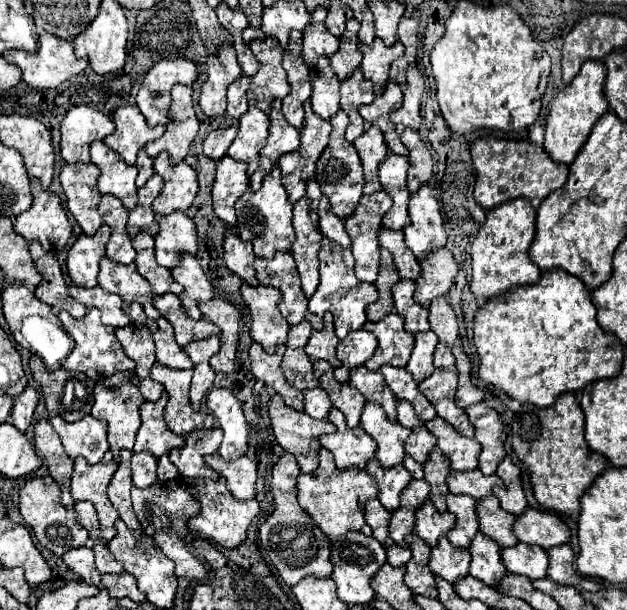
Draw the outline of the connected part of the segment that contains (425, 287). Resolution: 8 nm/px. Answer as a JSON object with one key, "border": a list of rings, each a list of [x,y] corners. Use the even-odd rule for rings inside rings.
{"border":[[[439,248],[427,254],[427,260],[419,260],[421,276],[415,282],[415,302],[429,308],[431,300],[437,296],[445,296],[453,284],[457,274],[457,264],[447,248]]]}

